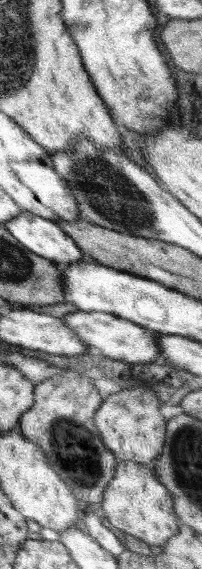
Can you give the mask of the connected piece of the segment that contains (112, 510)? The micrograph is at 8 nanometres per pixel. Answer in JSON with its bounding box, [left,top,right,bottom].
[101,461,179,548]

